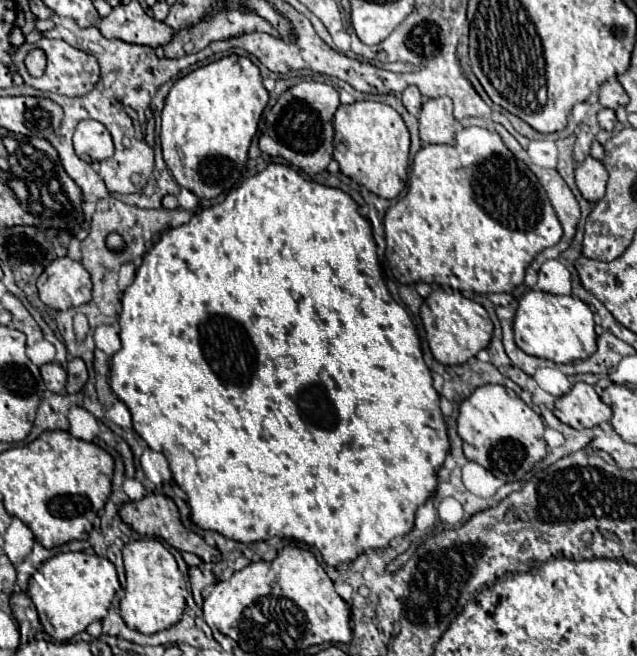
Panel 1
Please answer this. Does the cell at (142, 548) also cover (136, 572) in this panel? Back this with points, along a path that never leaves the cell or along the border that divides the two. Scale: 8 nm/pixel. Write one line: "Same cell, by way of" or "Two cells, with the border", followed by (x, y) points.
Same cell, by way of (137, 560)

